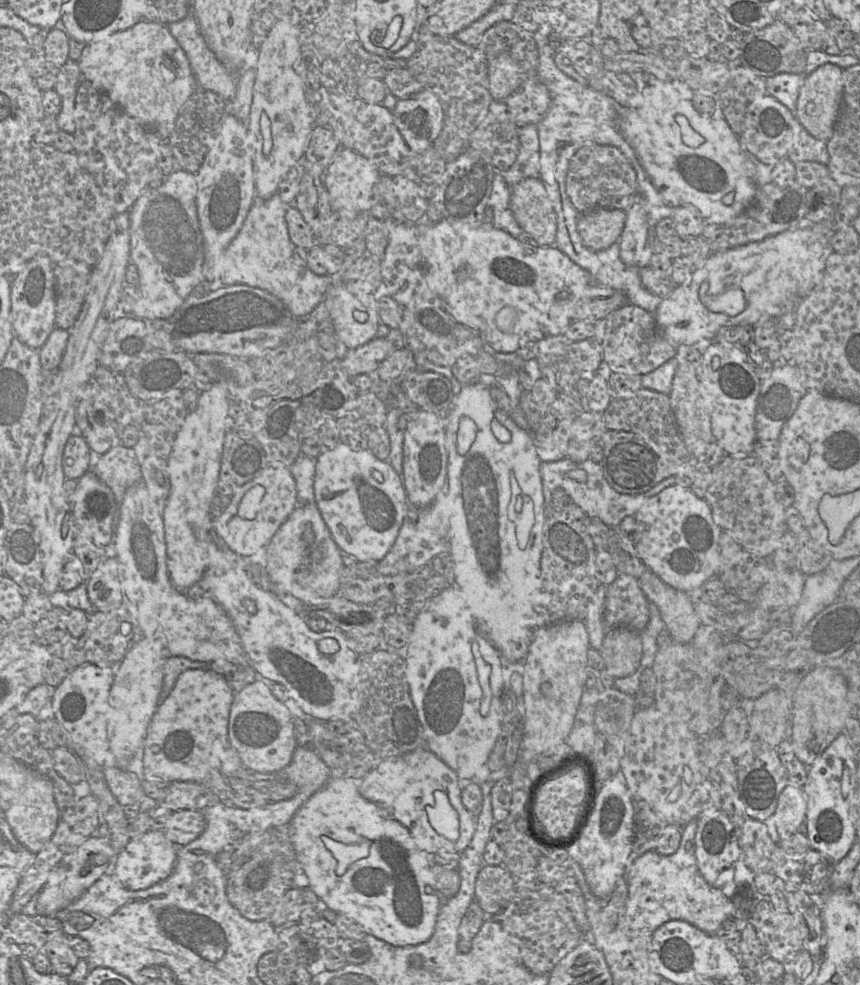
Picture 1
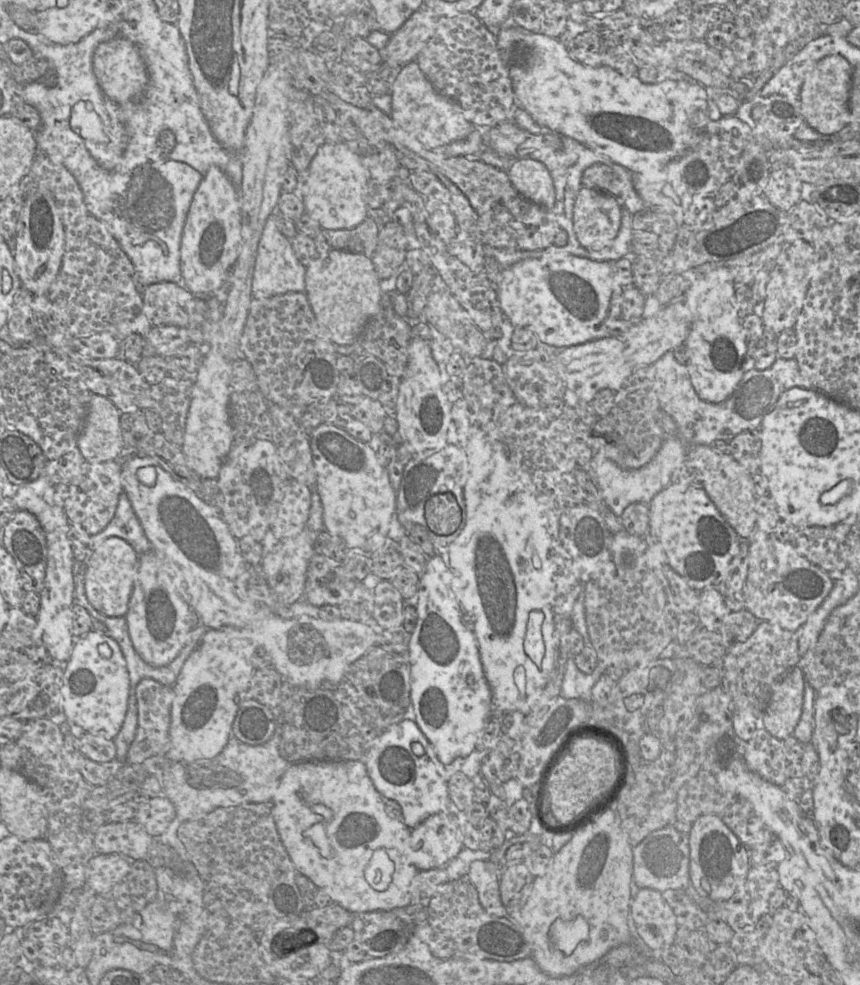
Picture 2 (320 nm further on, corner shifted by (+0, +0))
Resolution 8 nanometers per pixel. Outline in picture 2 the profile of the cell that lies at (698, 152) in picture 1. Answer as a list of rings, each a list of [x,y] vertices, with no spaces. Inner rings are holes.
[[[509,20],[502,25],[497,33],[495,34],[498,48],[504,53],[512,54],[524,54],[523,59],[515,59],[513,63],[509,65],[509,75],[512,81],[513,90],[515,93],[515,98],[517,100],[518,106],[522,107],[530,116],[545,129],[557,133],[561,136],[567,136],[575,139],[581,144],[591,148],[595,152],[608,157],[611,161],[625,166],[625,169],[633,172],[635,174],[635,168],[639,170],[655,170],[656,168],[662,168],[669,162],[675,160],[684,154],[695,142],[695,132],[690,125],[690,118],[692,114],[701,109],[708,109],[708,92],[706,87],[698,84],[689,83],[686,81],[675,81],[675,80],[664,80],[662,82],[656,82],[652,84],[646,84],[641,82],[637,76],[626,76],[614,70],[611,67],[604,65],[591,67],[584,65],[576,60],[574,60],[568,52],[568,48],[563,46],[558,38],[551,38],[545,34],[538,32],[533,33],[527,31],[526,29],[515,26],[512,21]]]

